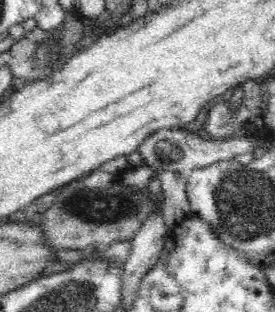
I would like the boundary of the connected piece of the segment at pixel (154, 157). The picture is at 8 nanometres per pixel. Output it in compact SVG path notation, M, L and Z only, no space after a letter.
M181 128L171 130L159 130L145 138L141 142L139 153L145 164L149 167L162 168L177 173L188 173L196 168L209 166L210 164L236 158L240 154L257 152L257 143L253 136L237 137L228 141L217 142L205 140L196 133L185 131Z

